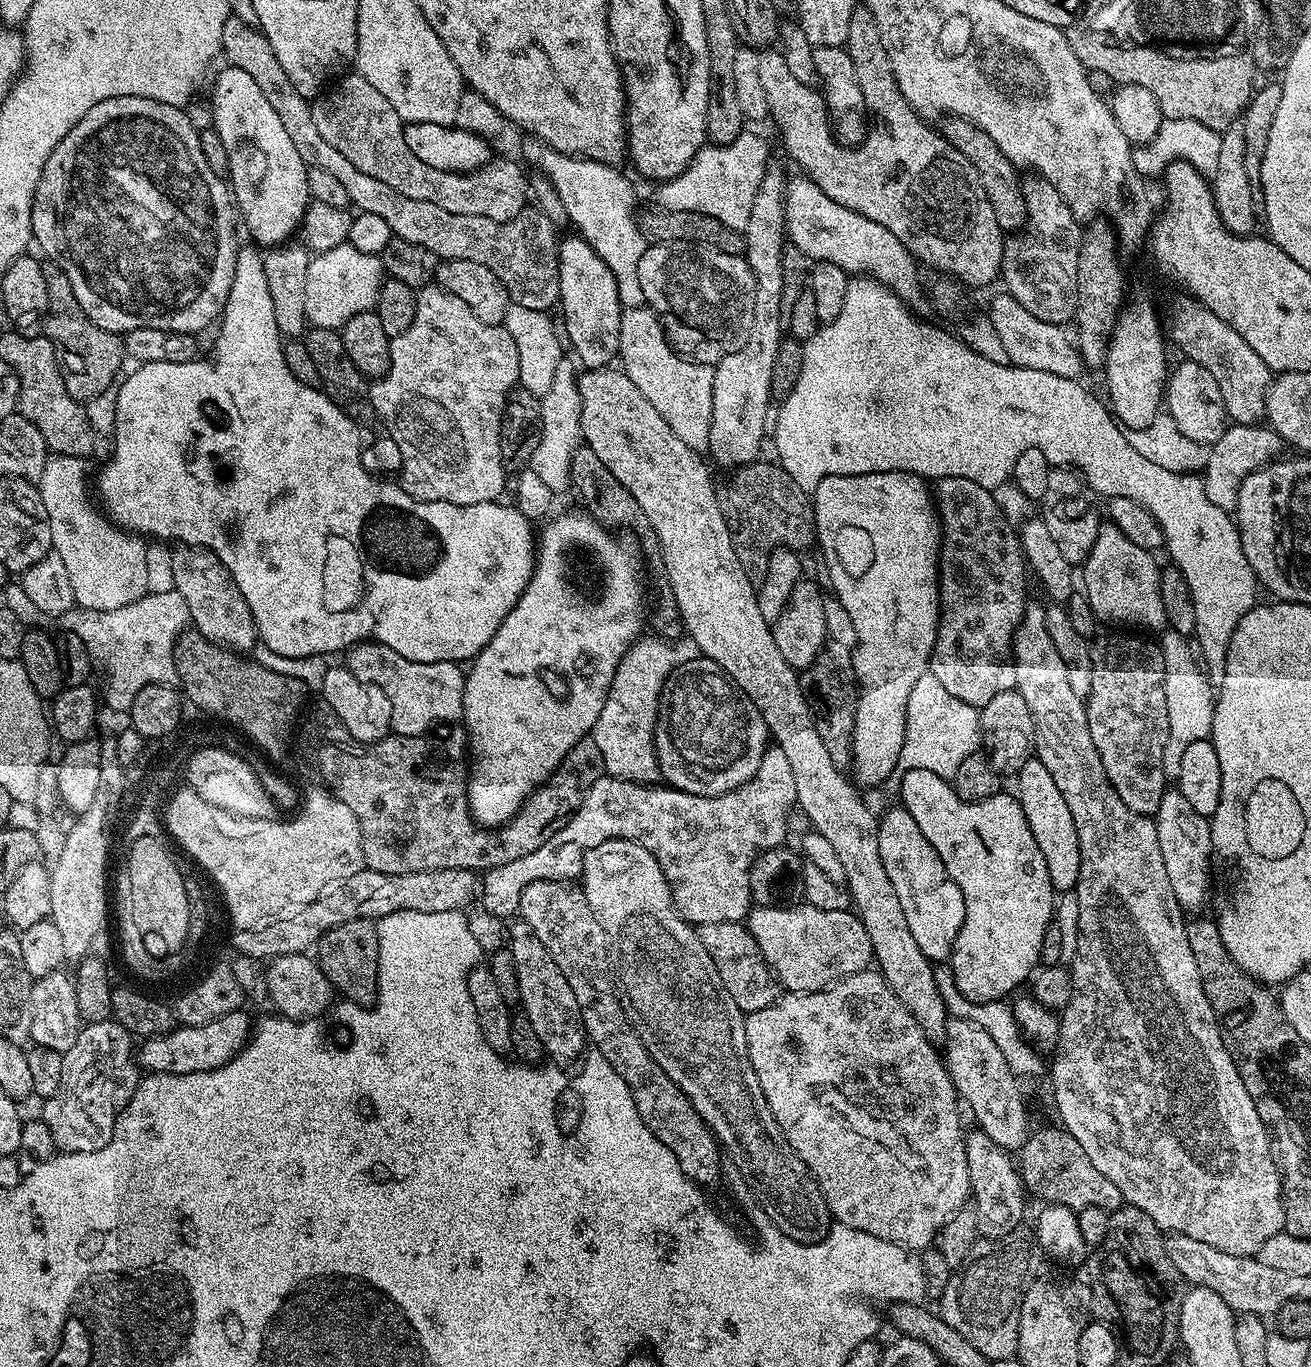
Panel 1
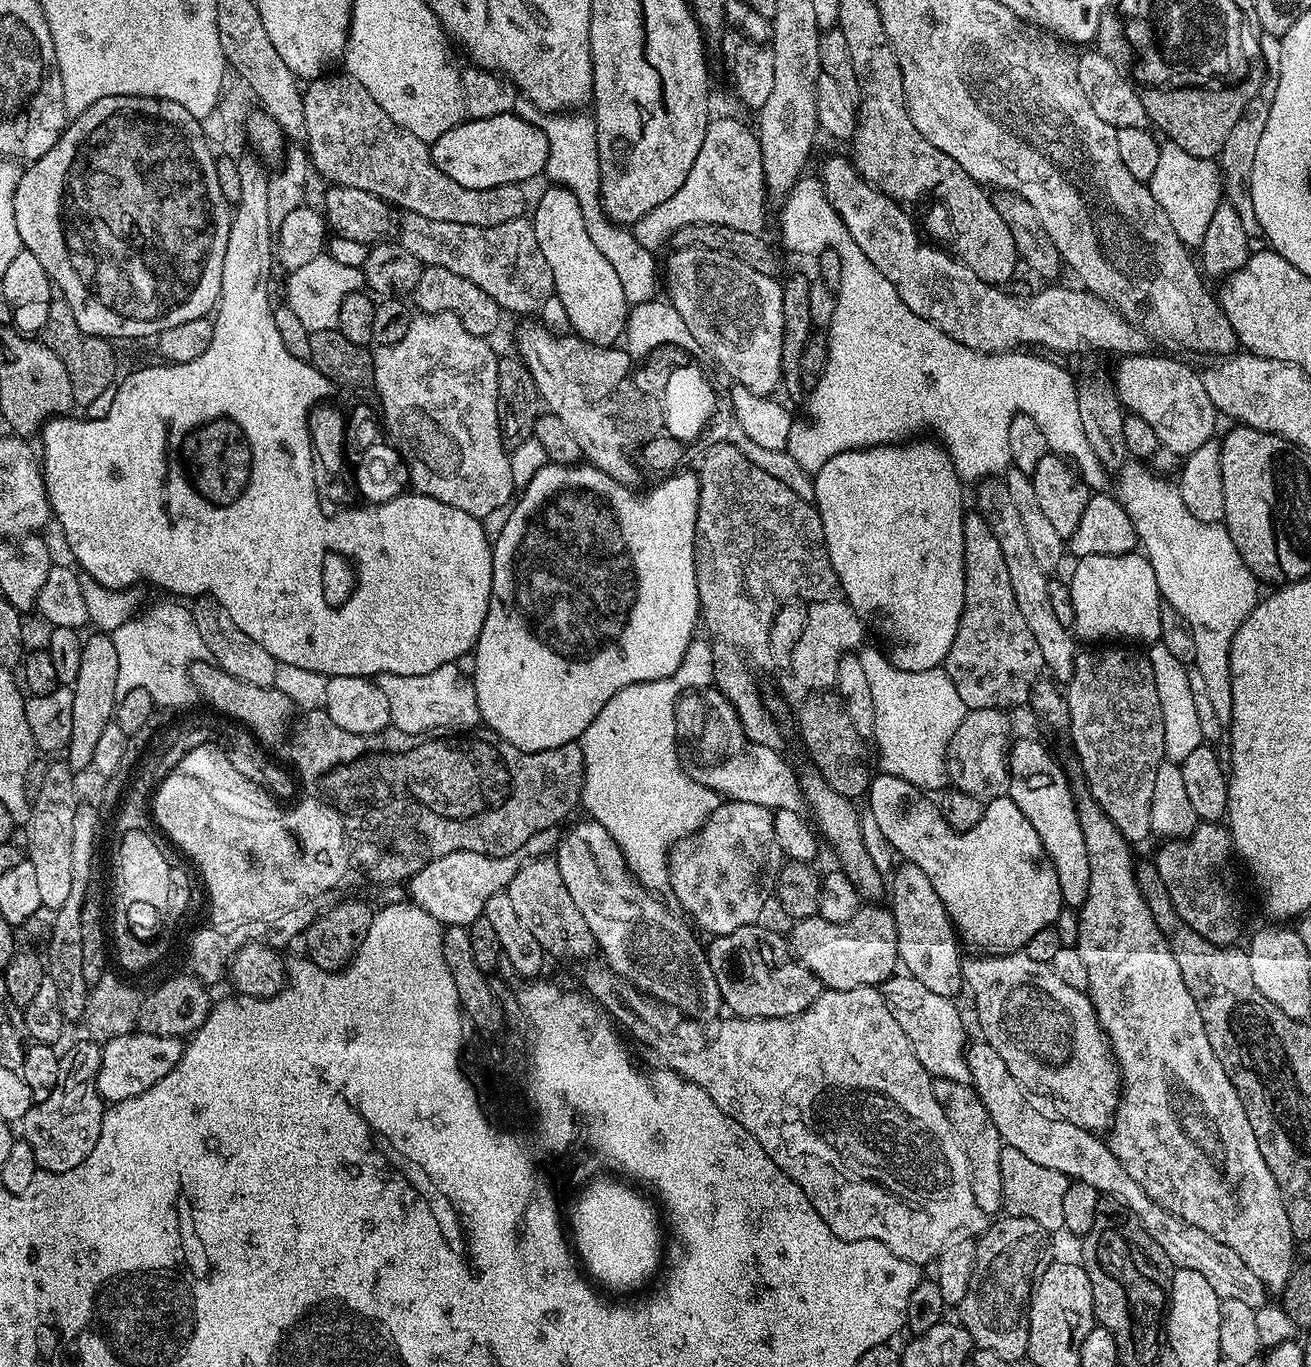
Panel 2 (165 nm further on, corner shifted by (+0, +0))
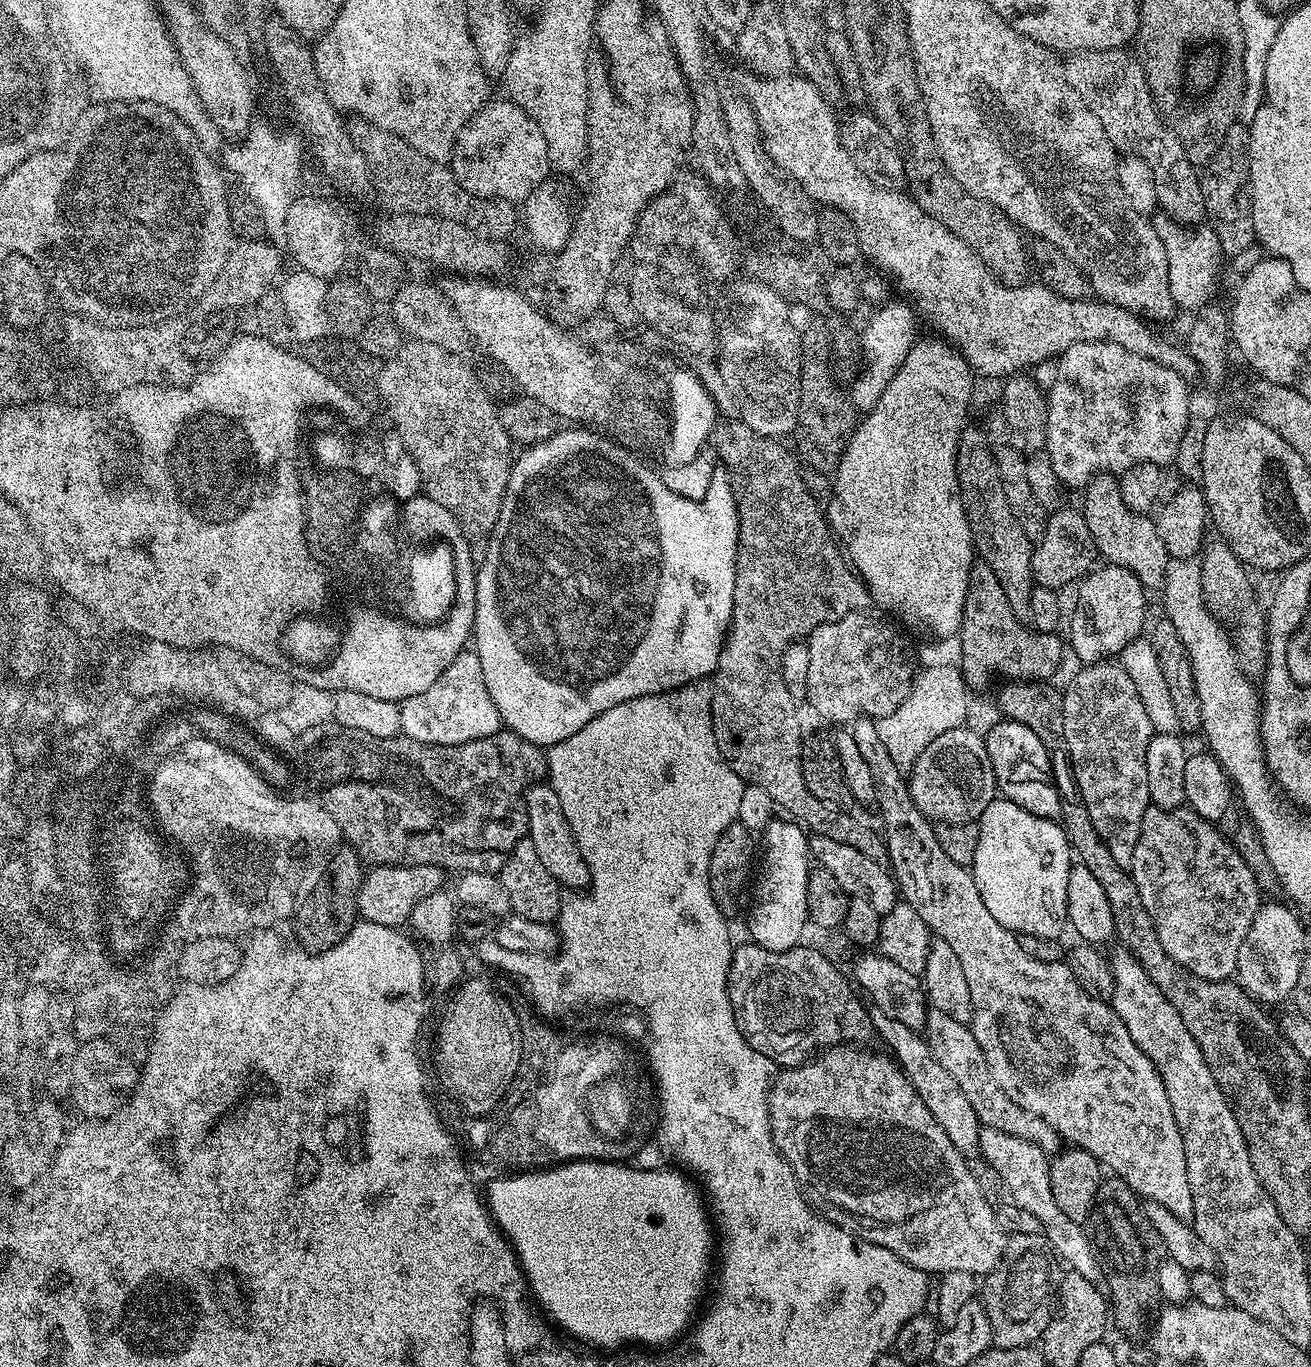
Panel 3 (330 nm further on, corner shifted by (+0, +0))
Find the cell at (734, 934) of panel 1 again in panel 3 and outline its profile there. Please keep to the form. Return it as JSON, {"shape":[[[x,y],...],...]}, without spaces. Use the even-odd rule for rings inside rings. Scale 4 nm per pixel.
{"shape":[[[745,942],[741,948],[740,945],[733,947],[728,971],[728,997],[734,1010],[734,1018],[738,1022],[738,1030],[744,1035],[746,1042],[750,1042],[754,1050],[758,1050],[758,1054],[781,1069],[797,1068],[817,1050],[824,1050],[841,1042],[860,1042],[870,1032],[869,1025],[868,1028],[864,1025],[864,1008],[856,1001],[857,993],[850,980],[848,985],[847,978],[818,949],[804,947],[775,952]]]}

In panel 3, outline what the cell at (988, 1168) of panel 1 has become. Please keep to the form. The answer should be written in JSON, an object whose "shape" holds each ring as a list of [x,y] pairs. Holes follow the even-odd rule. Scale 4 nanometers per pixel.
{"shape":[[[883,1014],[877,1017],[874,1032],[877,1032],[888,1043],[887,1051],[908,1075],[908,1081],[912,1083],[914,1090],[922,1098],[922,1102],[926,1102],[926,1110],[934,1114],[938,1126],[946,1130],[950,1142],[954,1142],[961,1156],[973,1158],[972,1156],[978,1155],[982,1125],[980,1119],[974,1114],[974,1106],[970,1106],[966,1094],[962,1094],[962,1086],[958,1086],[958,1082],[954,1082],[954,1078],[950,1078],[950,1073],[940,1065],[938,1058],[934,1058],[934,1054],[928,1049],[927,1039],[917,1029],[897,1020],[891,1020],[889,1016]]]}

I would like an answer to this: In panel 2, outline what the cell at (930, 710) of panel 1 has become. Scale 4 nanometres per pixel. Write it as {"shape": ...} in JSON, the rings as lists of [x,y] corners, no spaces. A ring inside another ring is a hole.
{"shape":[[[861,647],[858,655],[870,685],[870,695],[874,698],[874,730],[871,739],[876,740],[875,755],[876,752],[880,755],[879,771],[902,778],[925,794],[939,793],[950,780],[948,747],[954,738],[954,730],[962,726],[962,718],[970,710],[962,702],[962,698],[958,698],[958,690],[954,690],[954,682],[950,682],[948,673],[943,667],[923,668],[913,672],[898,670],[879,647],[878,649],[868,647]]]}

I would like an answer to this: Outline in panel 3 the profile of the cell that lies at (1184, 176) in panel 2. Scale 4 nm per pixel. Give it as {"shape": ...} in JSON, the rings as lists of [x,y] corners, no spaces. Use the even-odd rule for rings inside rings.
{"shape":[[[1164,222],[1158,231],[1166,246],[1168,259],[1168,281],[1170,294],[1176,302],[1177,309],[1194,308],[1203,310],[1213,303],[1212,295],[1216,292],[1216,275],[1220,272],[1222,253],[1218,234],[1210,226],[1185,226],[1182,224]]]}

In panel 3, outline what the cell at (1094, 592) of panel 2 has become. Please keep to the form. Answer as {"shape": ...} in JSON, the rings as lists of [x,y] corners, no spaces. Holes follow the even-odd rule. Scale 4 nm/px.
{"shape":[[[1105,563],[1104,568],[1096,566],[1089,571],[1088,575],[1079,581],[1078,589],[1080,593],[1076,596],[1076,613],[1072,616],[1072,621],[1067,621],[1066,632],[1072,635],[1070,640],[1070,652],[1080,659],[1081,665],[1097,664],[1100,660],[1115,657],[1123,652],[1125,646],[1141,635],[1144,628],[1144,615],[1148,612],[1148,600],[1146,590],[1141,586],[1140,580],[1128,568],[1123,568],[1117,564]]]}

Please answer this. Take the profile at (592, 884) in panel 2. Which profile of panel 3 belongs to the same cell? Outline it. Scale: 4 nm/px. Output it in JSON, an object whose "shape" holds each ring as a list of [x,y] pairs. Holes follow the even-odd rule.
{"shape":[[[537,782],[524,790],[524,809],[528,819],[527,839],[534,842],[534,850],[538,850],[538,858],[542,858],[542,866],[550,870],[550,874],[560,885],[568,890],[584,890],[592,883],[592,875],[588,869],[588,863],[584,861],[584,855],[580,853],[580,847],[576,845],[576,838],[572,834],[572,827],[566,822],[566,814],[562,814],[562,802],[558,802],[558,794],[554,794],[551,784]]]}

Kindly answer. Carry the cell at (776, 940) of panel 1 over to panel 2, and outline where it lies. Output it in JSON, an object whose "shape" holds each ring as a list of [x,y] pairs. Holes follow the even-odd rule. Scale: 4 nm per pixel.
{"shape":[[[861,907],[850,922],[826,922],[821,916],[795,921],[791,926],[792,955],[820,979],[825,989],[841,992],[851,988],[880,986],[894,975],[898,968],[898,930],[887,907]]]}

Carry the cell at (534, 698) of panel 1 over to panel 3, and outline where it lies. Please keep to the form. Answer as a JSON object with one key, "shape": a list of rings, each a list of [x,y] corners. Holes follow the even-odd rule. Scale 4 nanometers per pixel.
{"shape":[[[584,426],[565,428],[568,428],[565,432],[564,429],[558,430],[550,438],[525,447],[521,451],[524,453],[515,457],[498,522],[487,537],[488,549],[484,561],[476,569],[475,654],[478,662],[482,662],[486,690],[490,690],[494,706],[498,706],[503,727],[526,742],[541,746],[551,746],[570,738],[570,734],[578,734],[586,722],[598,718],[598,714],[610,706],[659,692],[670,692],[673,688],[711,677],[724,649],[734,606],[738,510],[728,472],[716,472],[714,491],[708,495],[706,503],[683,504],[672,496],[672,492],[664,492],[664,487],[648,476],[649,465],[640,461],[641,457],[635,451]]]}

